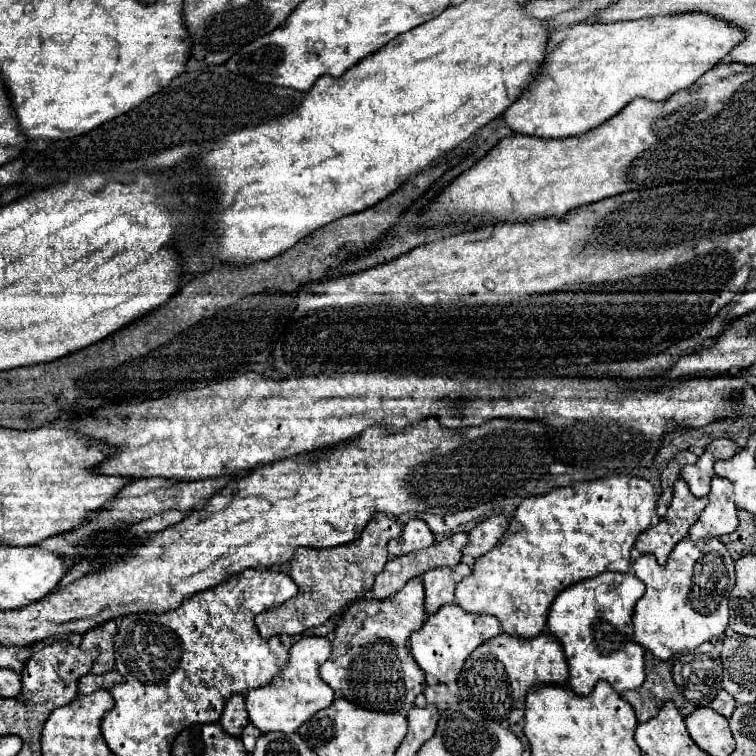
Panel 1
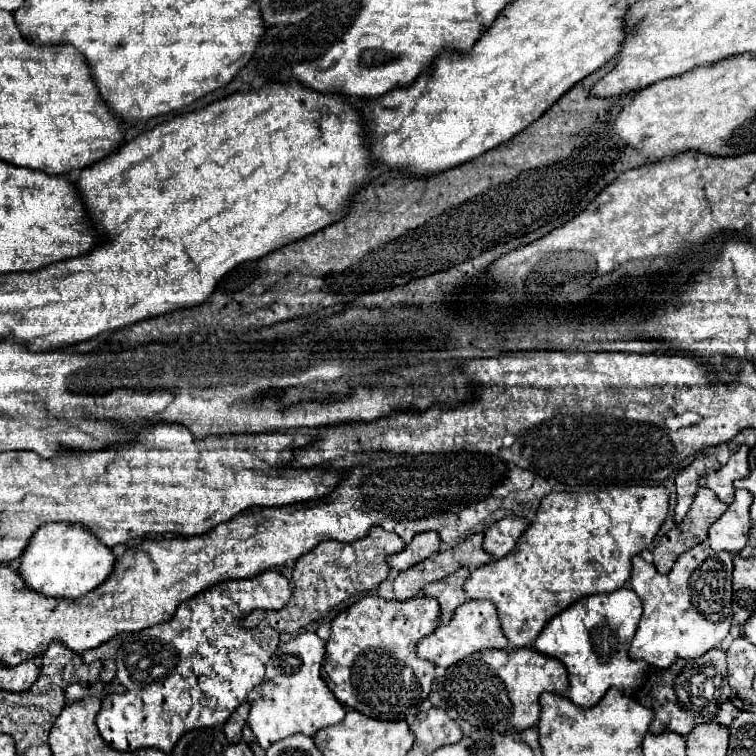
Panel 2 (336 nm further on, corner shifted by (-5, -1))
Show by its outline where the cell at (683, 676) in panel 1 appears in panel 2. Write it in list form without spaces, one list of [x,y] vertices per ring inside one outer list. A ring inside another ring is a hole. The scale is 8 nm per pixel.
[[[711,649],[701,655],[701,661],[679,659],[667,669],[651,669],[645,685],[637,693],[641,705],[647,705],[655,711],[653,733],[661,735],[665,729],[677,735],[687,735],[695,725],[715,719],[717,707],[729,701],[729,683],[727,683],[727,659],[723,649]]]

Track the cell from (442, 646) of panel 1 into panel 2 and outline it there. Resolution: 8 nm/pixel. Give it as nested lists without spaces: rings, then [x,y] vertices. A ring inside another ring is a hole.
[[[467,601],[457,607],[453,619],[447,625],[439,625],[429,637],[423,637],[417,645],[417,657],[427,659],[439,667],[451,667],[459,659],[477,653],[481,649],[505,649],[509,645],[503,635],[497,609],[491,601]]]

